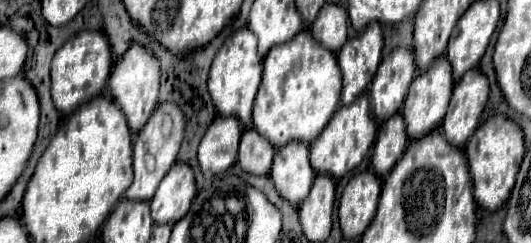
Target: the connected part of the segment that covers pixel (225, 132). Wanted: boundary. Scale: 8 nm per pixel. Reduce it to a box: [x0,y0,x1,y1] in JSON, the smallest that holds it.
[199,116,243,174]

